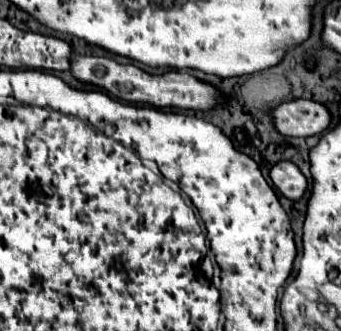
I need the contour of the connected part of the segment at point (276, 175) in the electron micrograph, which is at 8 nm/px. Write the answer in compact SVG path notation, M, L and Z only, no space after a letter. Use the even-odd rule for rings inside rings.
M278 161L270 169L270 179L274 187L288 199L298 201L306 191L306 177L300 173L300 169L290 161Z

